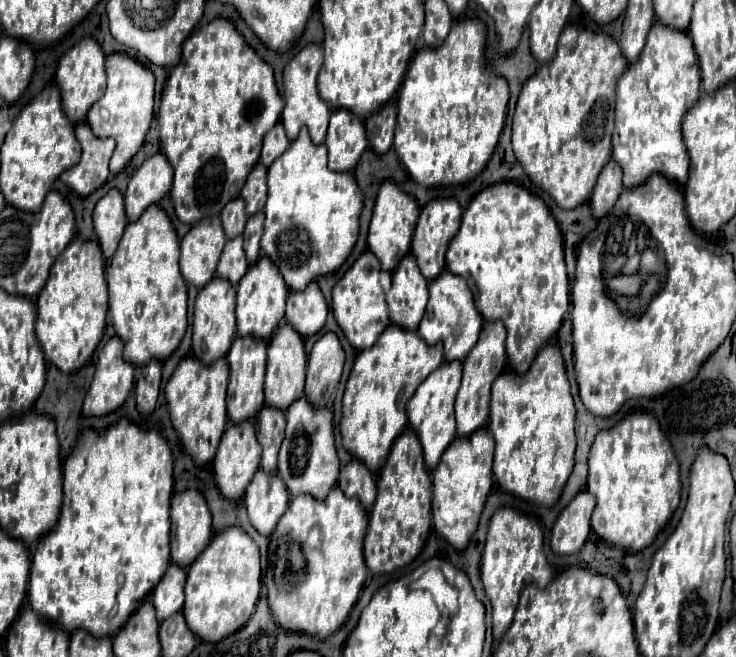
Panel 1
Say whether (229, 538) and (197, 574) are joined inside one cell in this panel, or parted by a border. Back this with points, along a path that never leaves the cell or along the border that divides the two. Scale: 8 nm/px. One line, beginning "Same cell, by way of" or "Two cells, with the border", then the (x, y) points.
Same cell, by way of (217, 548)

